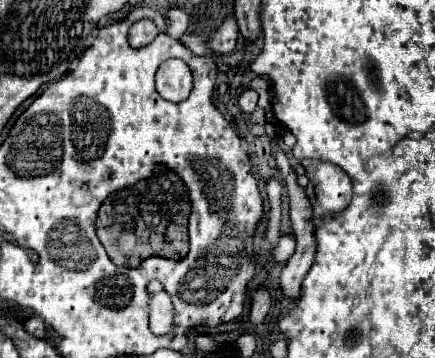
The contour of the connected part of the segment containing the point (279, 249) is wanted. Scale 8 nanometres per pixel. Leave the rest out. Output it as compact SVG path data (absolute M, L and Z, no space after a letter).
M285 233L279 237L279 243L271 249L271 259L277 263L285 263L295 251L295 237L291 233Z

